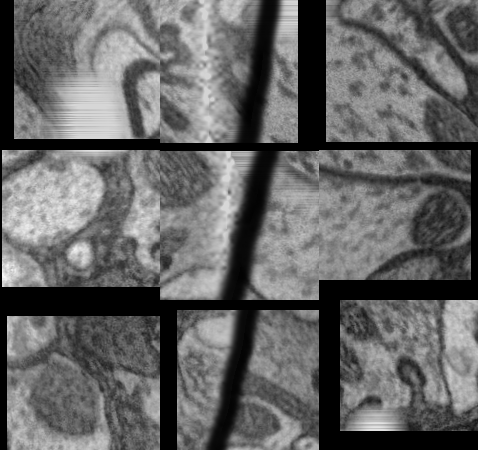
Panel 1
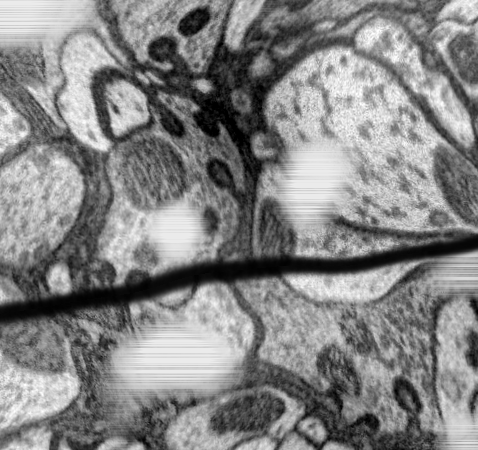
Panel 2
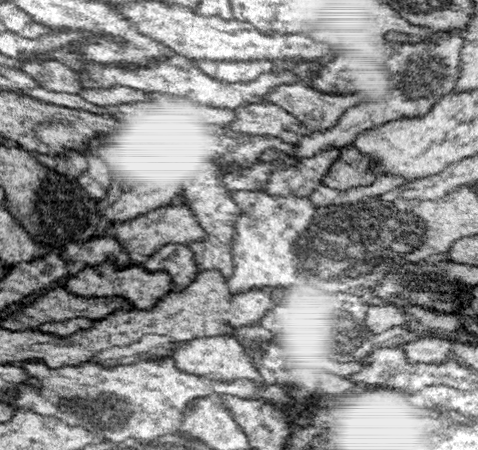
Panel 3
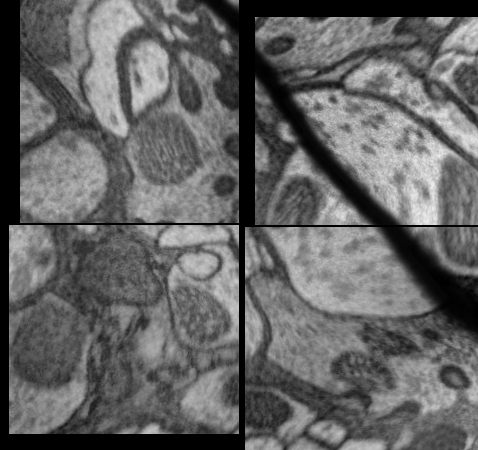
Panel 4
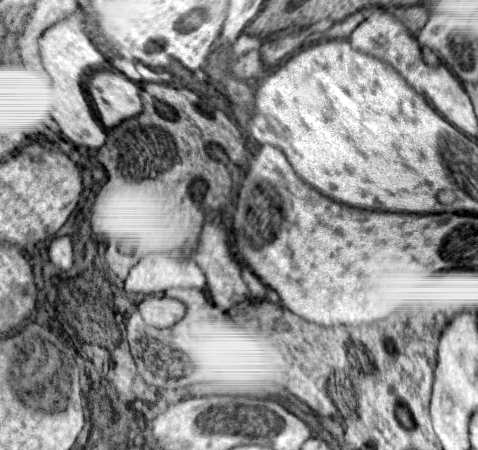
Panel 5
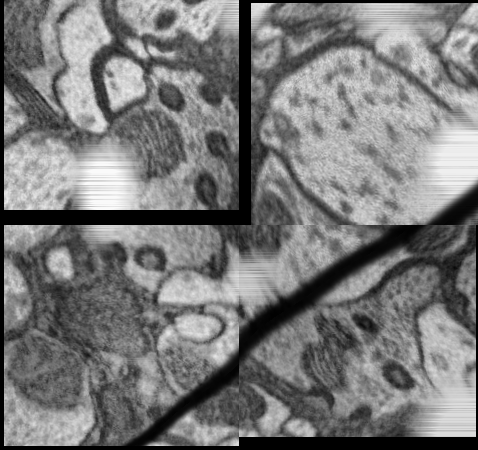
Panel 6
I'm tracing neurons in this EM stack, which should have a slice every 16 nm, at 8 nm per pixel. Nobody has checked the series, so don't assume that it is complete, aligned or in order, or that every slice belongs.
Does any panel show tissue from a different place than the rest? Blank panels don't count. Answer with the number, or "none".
3

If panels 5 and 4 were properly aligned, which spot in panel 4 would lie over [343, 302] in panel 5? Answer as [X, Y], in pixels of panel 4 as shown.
[355, 298]

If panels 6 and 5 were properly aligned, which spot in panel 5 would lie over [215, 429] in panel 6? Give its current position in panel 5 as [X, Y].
[216, 441]

